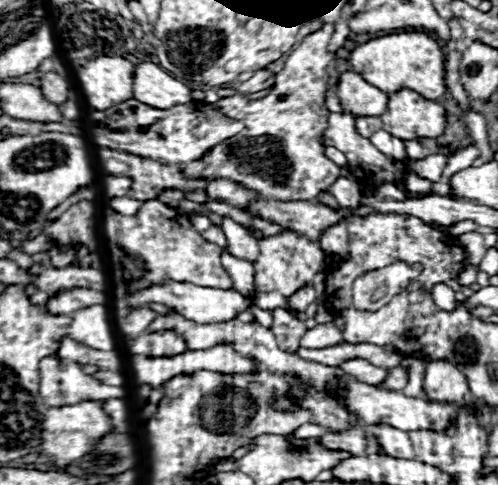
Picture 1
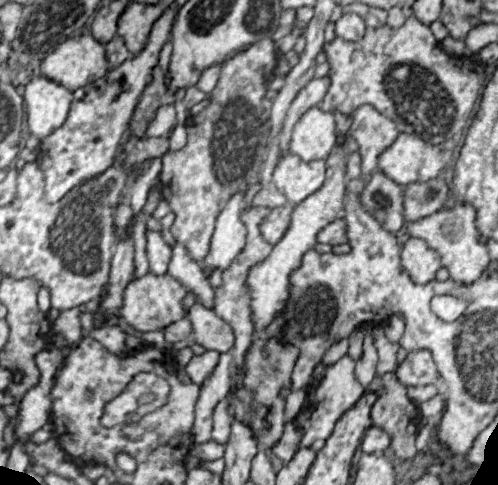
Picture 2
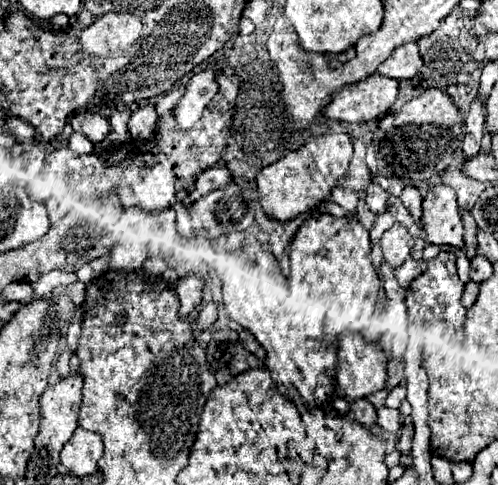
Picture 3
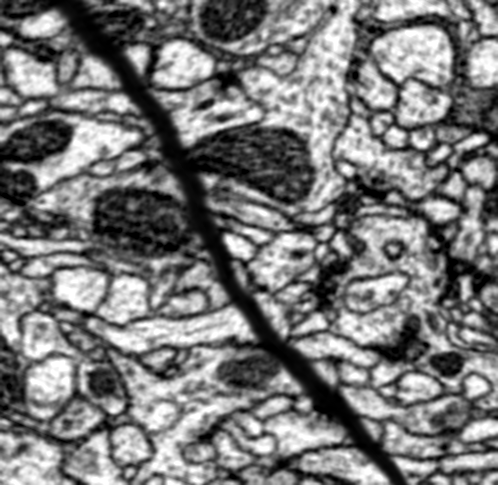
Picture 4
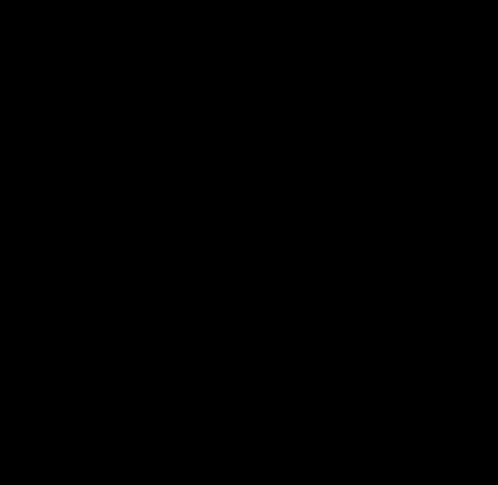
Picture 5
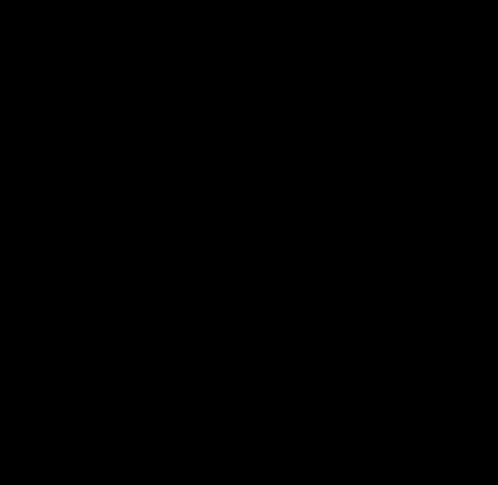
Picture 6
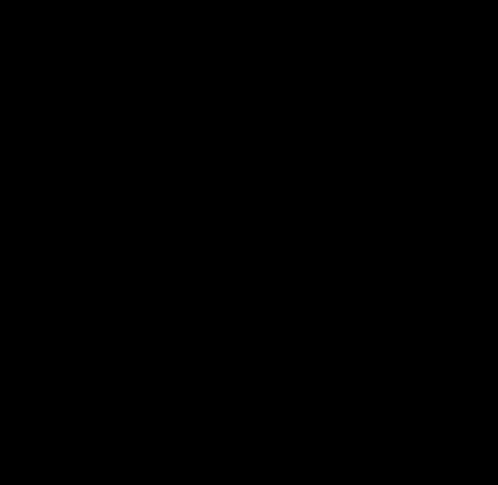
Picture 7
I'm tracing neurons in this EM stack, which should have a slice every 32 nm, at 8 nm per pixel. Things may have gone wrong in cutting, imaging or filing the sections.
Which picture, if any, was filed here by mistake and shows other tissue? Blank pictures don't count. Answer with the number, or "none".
3

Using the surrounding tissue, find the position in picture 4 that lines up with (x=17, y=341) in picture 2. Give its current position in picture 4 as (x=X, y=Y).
(x=393, y=160)

